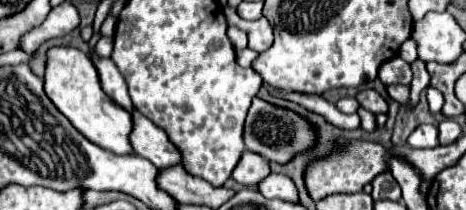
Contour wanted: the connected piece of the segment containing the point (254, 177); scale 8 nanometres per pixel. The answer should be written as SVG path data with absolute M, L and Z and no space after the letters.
M246 150L240 158L240 162L236 164L232 178L242 186L258 186L268 174L270 174L268 162L264 158L260 158L260 154Z

